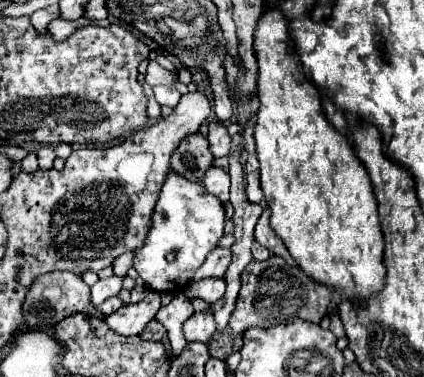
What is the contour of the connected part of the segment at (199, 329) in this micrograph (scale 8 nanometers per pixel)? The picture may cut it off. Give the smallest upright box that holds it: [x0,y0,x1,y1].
[183,309,215,341]

